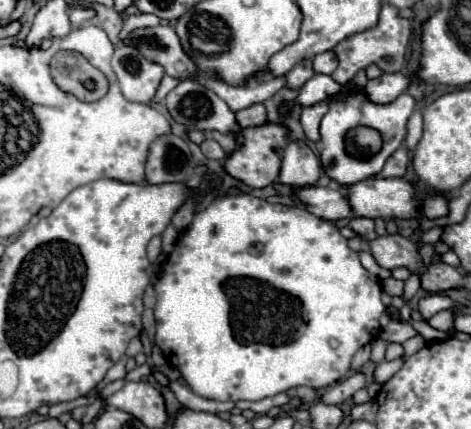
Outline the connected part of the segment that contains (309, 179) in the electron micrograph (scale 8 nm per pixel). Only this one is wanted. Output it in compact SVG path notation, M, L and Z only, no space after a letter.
M290 141L284 149L280 183L290 187L310 187L316 185L322 173L320 159L304 141Z

